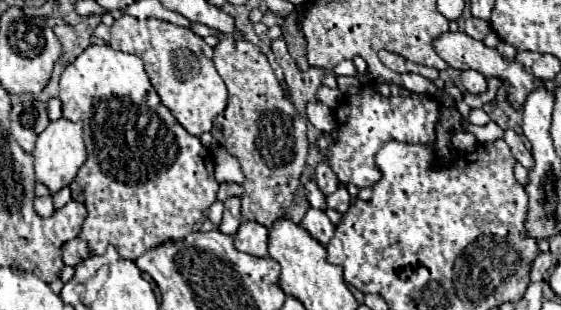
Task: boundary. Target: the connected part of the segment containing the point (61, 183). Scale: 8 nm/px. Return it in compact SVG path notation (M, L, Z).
M64 117L58 119L58 121L50 121L48 127L38 135L32 157L34 157L36 181L46 185L50 189L50 193L56 193L56 191L68 187L74 181L78 169L86 161L86 147L84 147L84 139L82 139L82 123L80 121L72 123Z

